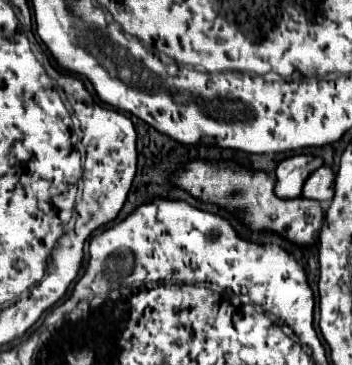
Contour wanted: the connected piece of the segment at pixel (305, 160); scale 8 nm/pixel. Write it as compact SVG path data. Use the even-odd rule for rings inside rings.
M295 154L279 162L275 192L279 198L299 198L303 182L323 166L323 158L313 154Z

